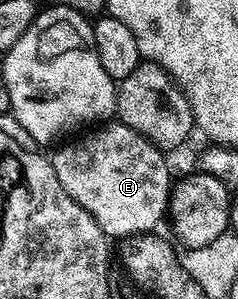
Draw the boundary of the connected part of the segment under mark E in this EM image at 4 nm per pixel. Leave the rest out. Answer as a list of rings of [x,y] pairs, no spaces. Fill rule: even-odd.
[[[103,123],[79,136],[64,140],[58,146],[60,149],[50,154],[53,171],[57,171],[61,187],[65,187],[72,199],[81,203],[81,207],[85,207],[85,211],[95,217],[96,223],[108,238],[125,239],[137,233],[152,232],[156,228],[154,225],[162,217],[164,220],[173,184],[169,167],[165,167],[164,150],[158,149],[152,141],[122,123]]]

